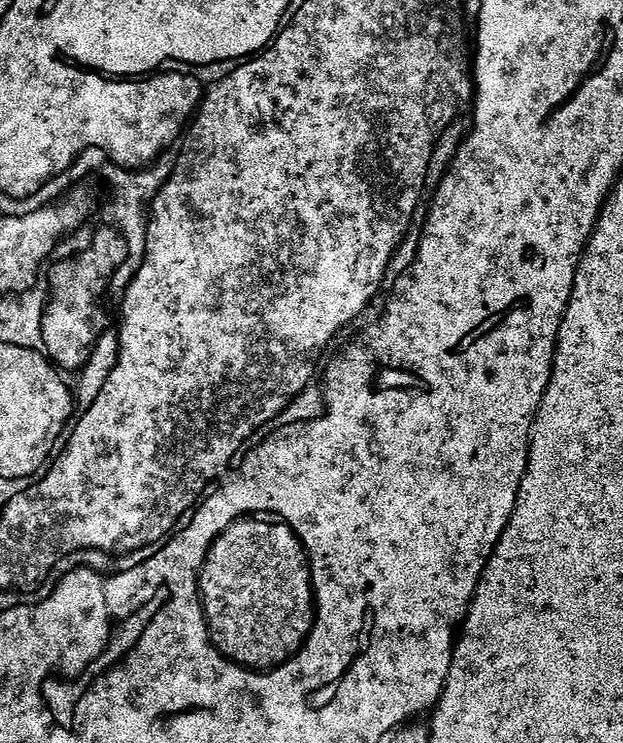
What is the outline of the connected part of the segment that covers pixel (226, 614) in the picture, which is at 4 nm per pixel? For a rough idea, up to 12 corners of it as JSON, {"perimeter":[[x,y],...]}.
{"perimeter":[[231,524],[200,571],[213,646],[288,663],[316,625],[296,531]]}

